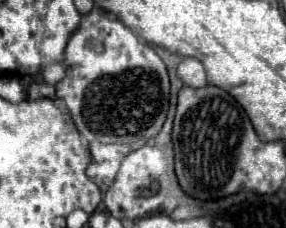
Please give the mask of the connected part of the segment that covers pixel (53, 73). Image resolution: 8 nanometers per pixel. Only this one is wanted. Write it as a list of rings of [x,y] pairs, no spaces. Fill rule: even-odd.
[[[50,63],[42,69],[44,81],[46,83],[58,83],[66,75],[66,65],[64,63]]]

